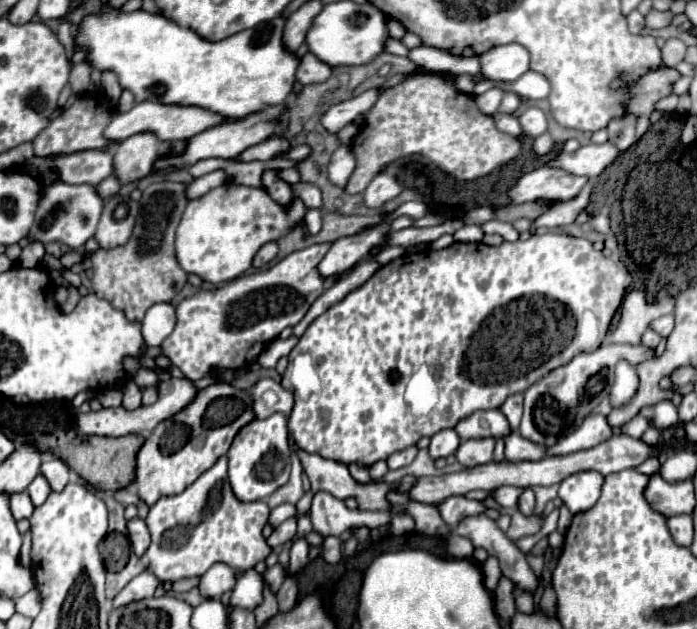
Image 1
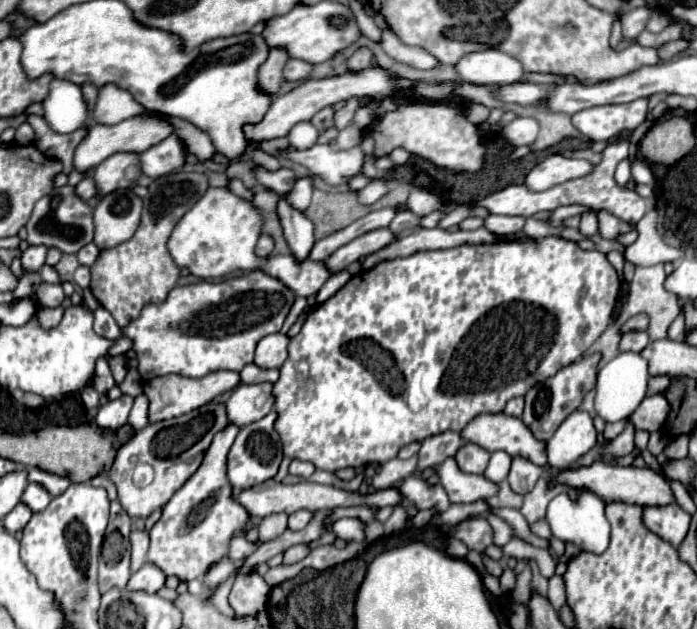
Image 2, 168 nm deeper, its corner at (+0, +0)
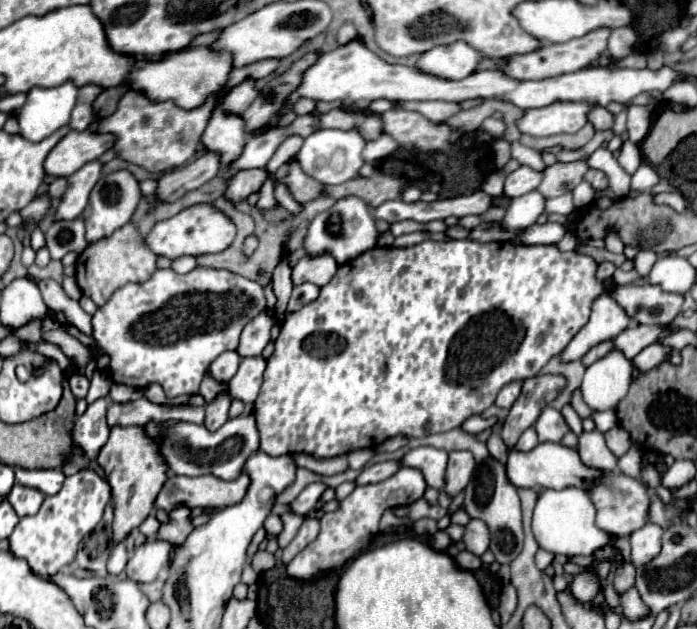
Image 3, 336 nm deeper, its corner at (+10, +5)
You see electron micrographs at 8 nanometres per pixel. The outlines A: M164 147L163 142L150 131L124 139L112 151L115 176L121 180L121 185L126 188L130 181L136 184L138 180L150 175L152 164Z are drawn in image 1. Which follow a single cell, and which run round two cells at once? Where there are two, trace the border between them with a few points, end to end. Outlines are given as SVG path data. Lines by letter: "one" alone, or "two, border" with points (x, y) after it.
A: one

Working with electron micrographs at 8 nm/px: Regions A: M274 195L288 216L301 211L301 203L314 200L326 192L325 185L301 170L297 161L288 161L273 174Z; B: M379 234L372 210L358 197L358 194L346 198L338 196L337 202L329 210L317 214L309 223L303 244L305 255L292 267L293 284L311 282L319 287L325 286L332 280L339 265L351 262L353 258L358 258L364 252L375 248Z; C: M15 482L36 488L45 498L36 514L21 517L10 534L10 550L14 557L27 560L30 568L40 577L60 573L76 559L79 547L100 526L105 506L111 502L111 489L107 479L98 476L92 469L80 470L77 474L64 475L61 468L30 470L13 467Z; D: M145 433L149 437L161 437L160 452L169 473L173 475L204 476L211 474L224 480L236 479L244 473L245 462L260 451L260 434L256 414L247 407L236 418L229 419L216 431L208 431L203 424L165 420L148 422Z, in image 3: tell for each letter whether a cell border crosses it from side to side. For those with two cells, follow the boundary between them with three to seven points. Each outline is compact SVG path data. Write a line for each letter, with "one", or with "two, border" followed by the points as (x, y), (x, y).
A: two, border (274, 182), (279, 180), (300, 203)
B: two, border (305, 253), (317, 255), (322, 252), (328, 252), (338, 265)
C: two, border (66, 476), (55, 493), (45, 495)
D: one

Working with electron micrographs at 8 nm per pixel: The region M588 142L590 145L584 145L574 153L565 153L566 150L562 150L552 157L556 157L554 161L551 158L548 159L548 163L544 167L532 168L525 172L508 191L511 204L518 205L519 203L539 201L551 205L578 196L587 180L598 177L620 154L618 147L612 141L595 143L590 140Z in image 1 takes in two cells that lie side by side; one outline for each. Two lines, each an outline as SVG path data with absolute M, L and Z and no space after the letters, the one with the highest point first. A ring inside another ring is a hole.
M588 141L590 145L580 147L574 153L565 153L562 150L554 155L554 161L548 159L547 166L560 167L572 173L572 175L584 175L588 179L598 177L620 154L618 147L612 141L595 143Z
M544 165L525 172L508 191L511 204L539 201L549 205L574 199L589 180L560 167Z

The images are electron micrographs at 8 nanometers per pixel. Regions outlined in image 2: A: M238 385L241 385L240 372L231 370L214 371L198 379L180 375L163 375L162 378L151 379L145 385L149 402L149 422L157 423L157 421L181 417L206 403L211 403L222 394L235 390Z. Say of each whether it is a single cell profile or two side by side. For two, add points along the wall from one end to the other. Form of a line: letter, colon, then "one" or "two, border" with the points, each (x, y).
A: one

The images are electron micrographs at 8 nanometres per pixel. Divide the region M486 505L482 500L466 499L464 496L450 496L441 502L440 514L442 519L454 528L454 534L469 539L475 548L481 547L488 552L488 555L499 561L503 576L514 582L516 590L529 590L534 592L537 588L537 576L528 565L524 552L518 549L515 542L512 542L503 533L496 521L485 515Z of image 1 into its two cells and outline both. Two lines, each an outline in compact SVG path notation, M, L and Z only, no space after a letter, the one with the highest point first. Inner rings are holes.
M450 496L443 500L440 505L442 519L452 528L455 528L464 517L479 515L485 513L486 510L487 507L482 503L482 500L466 499L464 496Z
M485 513L464 517L454 528L454 534L469 539L475 548L481 547L488 555L499 561L503 576L514 582L516 590L534 592L537 588L537 576L528 565L524 552L518 549L503 533L496 521Z

